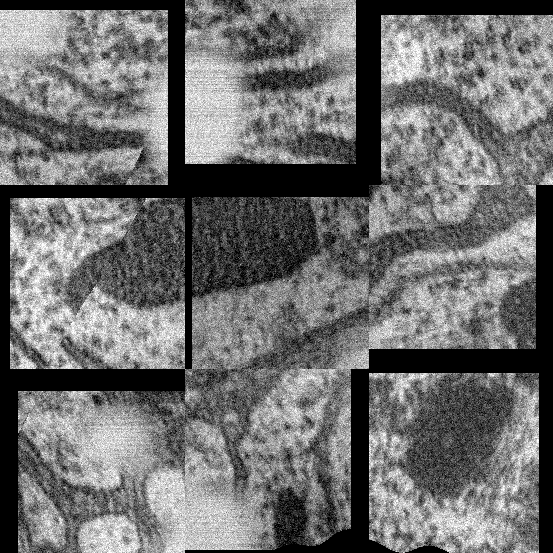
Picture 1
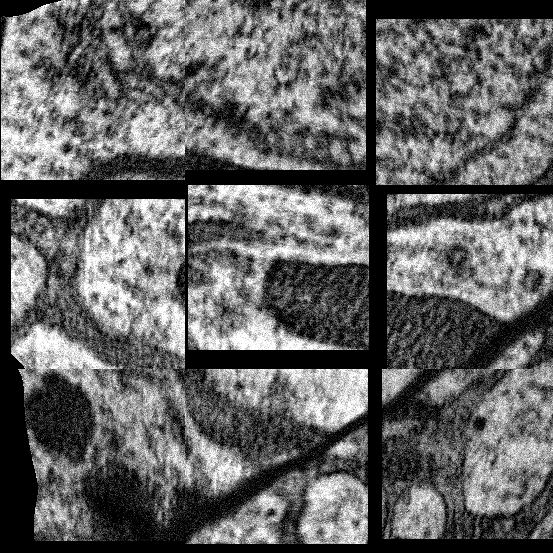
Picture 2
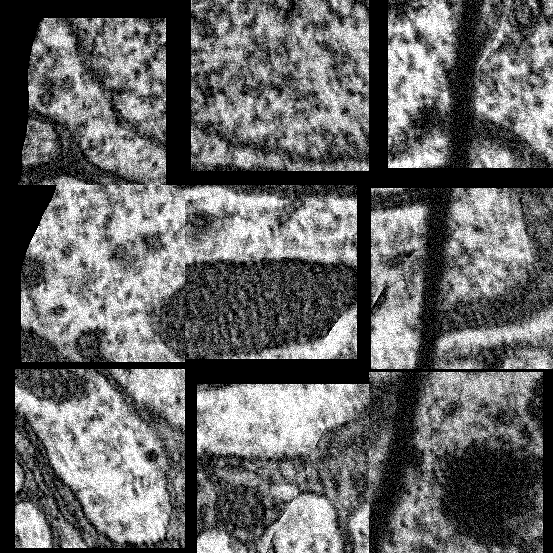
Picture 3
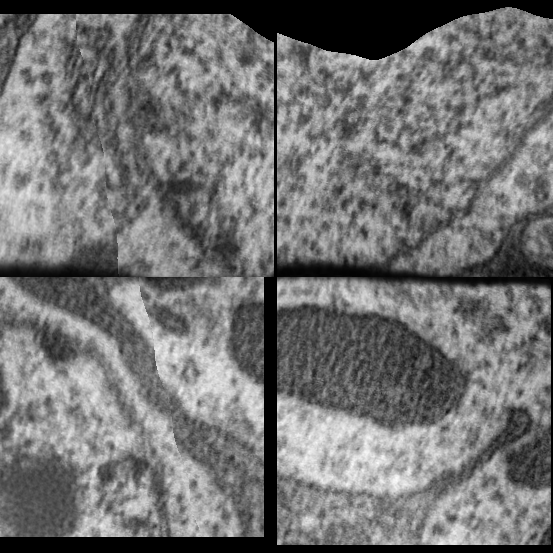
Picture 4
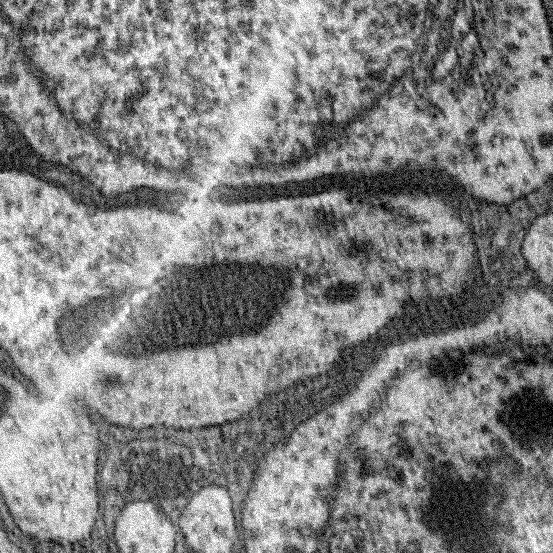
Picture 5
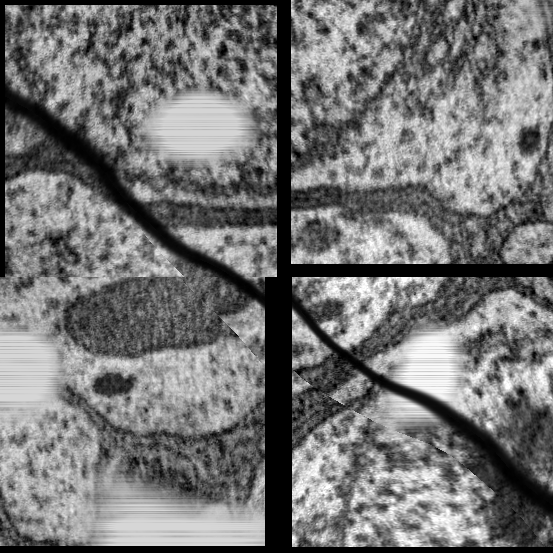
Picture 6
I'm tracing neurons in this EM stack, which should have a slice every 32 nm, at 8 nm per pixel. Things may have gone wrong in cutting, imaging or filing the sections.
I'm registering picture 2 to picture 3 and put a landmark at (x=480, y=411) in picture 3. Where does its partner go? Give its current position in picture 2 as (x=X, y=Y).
(x=128, y=435)

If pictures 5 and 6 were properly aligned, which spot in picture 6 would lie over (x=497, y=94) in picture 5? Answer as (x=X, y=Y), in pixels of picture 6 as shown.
(x=485, y=84)

